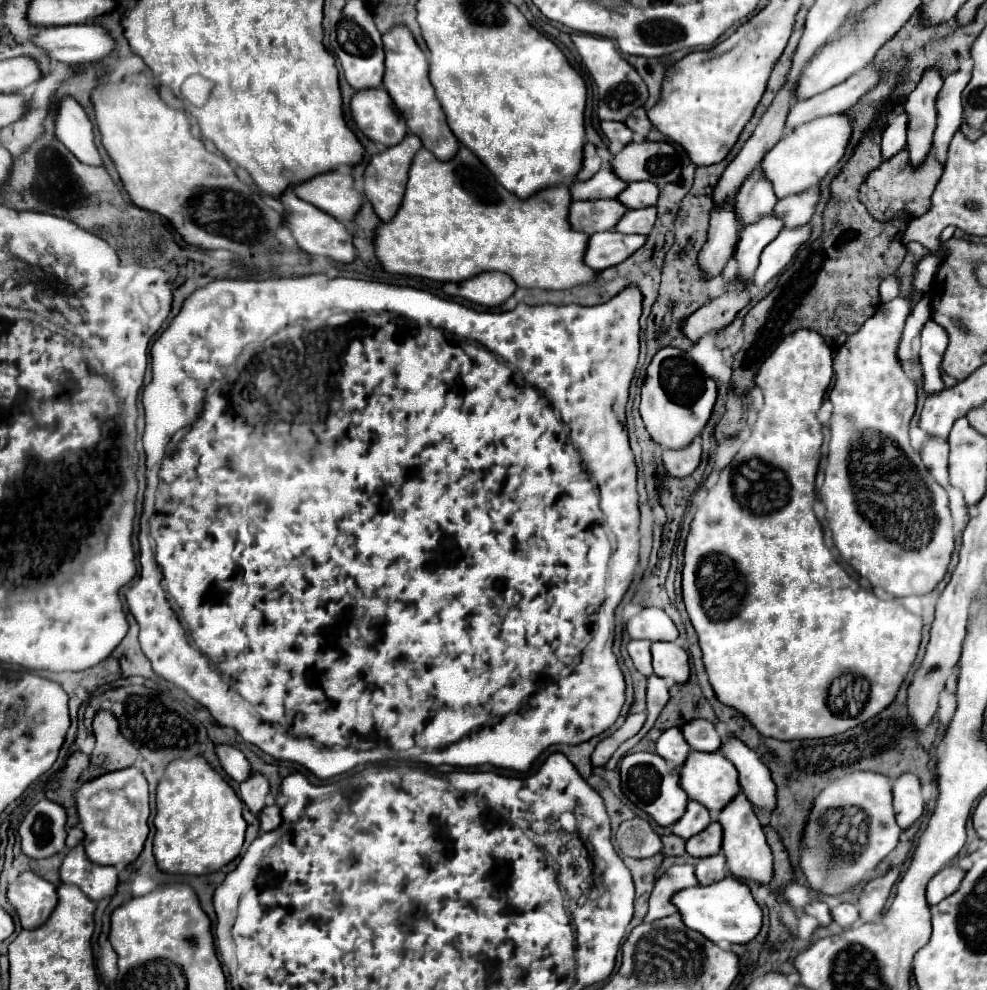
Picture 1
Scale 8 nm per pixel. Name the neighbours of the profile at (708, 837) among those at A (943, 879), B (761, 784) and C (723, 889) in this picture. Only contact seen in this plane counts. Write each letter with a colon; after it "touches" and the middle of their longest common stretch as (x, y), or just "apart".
A: apart
B: apart
C: apart

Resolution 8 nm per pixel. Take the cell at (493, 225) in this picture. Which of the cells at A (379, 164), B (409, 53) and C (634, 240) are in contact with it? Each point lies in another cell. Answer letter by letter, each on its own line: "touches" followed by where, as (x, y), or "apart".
A: touches (405, 187)
B: touches (437, 156)
C: touches (584, 257)

